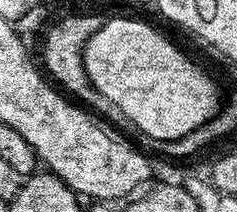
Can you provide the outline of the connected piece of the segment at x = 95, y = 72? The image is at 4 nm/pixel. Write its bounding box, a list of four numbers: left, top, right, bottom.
[83,17,221,143]

